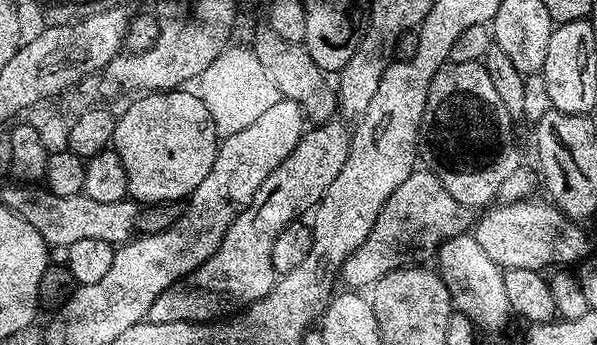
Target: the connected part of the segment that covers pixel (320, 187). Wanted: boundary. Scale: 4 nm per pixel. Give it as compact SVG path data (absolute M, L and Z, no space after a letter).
M333 118L317 123L305 131L304 137L294 146L294 150L258 186L258 194L234 218L230 230L222 238L218 250L198 266L188 276L183 276L174 286L162 290L158 299L150 305L147 323L190 322L202 324L216 322L237 310L243 310L256 300L266 298L276 285L272 255L274 242L286 226L301 219L300 215L311 213L320 199L330 190L330 182L338 178L342 166L346 166L346 154L350 150L353 129Z

